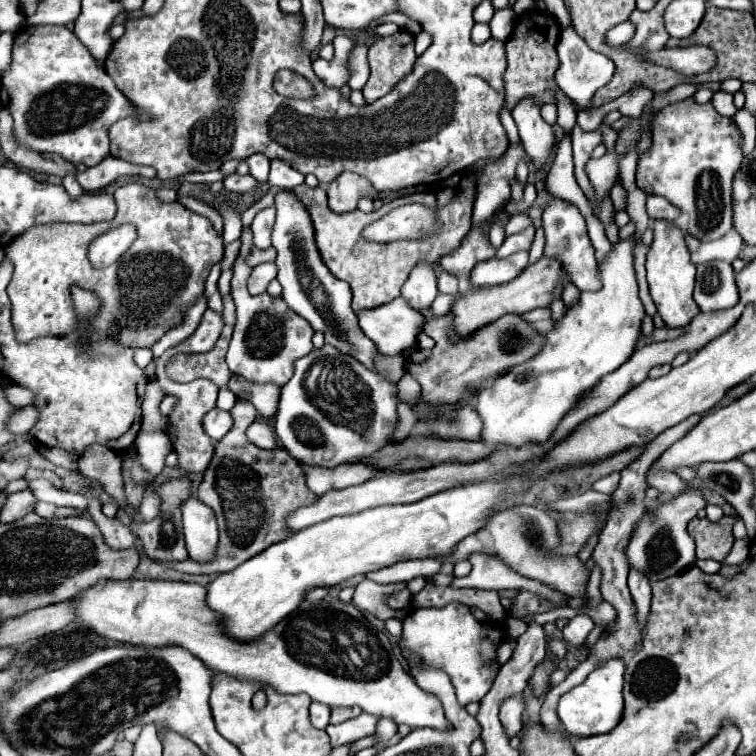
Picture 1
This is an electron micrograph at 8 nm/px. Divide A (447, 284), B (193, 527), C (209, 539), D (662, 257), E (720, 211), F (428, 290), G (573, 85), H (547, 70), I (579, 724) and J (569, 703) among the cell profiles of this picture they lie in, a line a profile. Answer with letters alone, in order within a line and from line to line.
A
B C
D
E
F
G
H
I J

